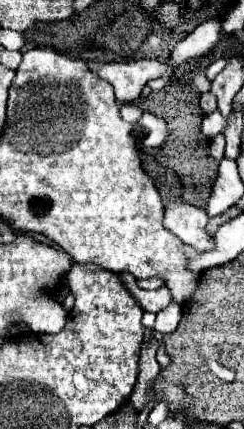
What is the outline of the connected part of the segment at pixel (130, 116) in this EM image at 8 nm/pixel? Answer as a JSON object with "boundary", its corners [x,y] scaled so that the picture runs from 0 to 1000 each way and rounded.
{"boundary":[[[500,245],[500,277],[525,287],[557,287],[566,273],[582,273],[582,254],[557,245]]]}

